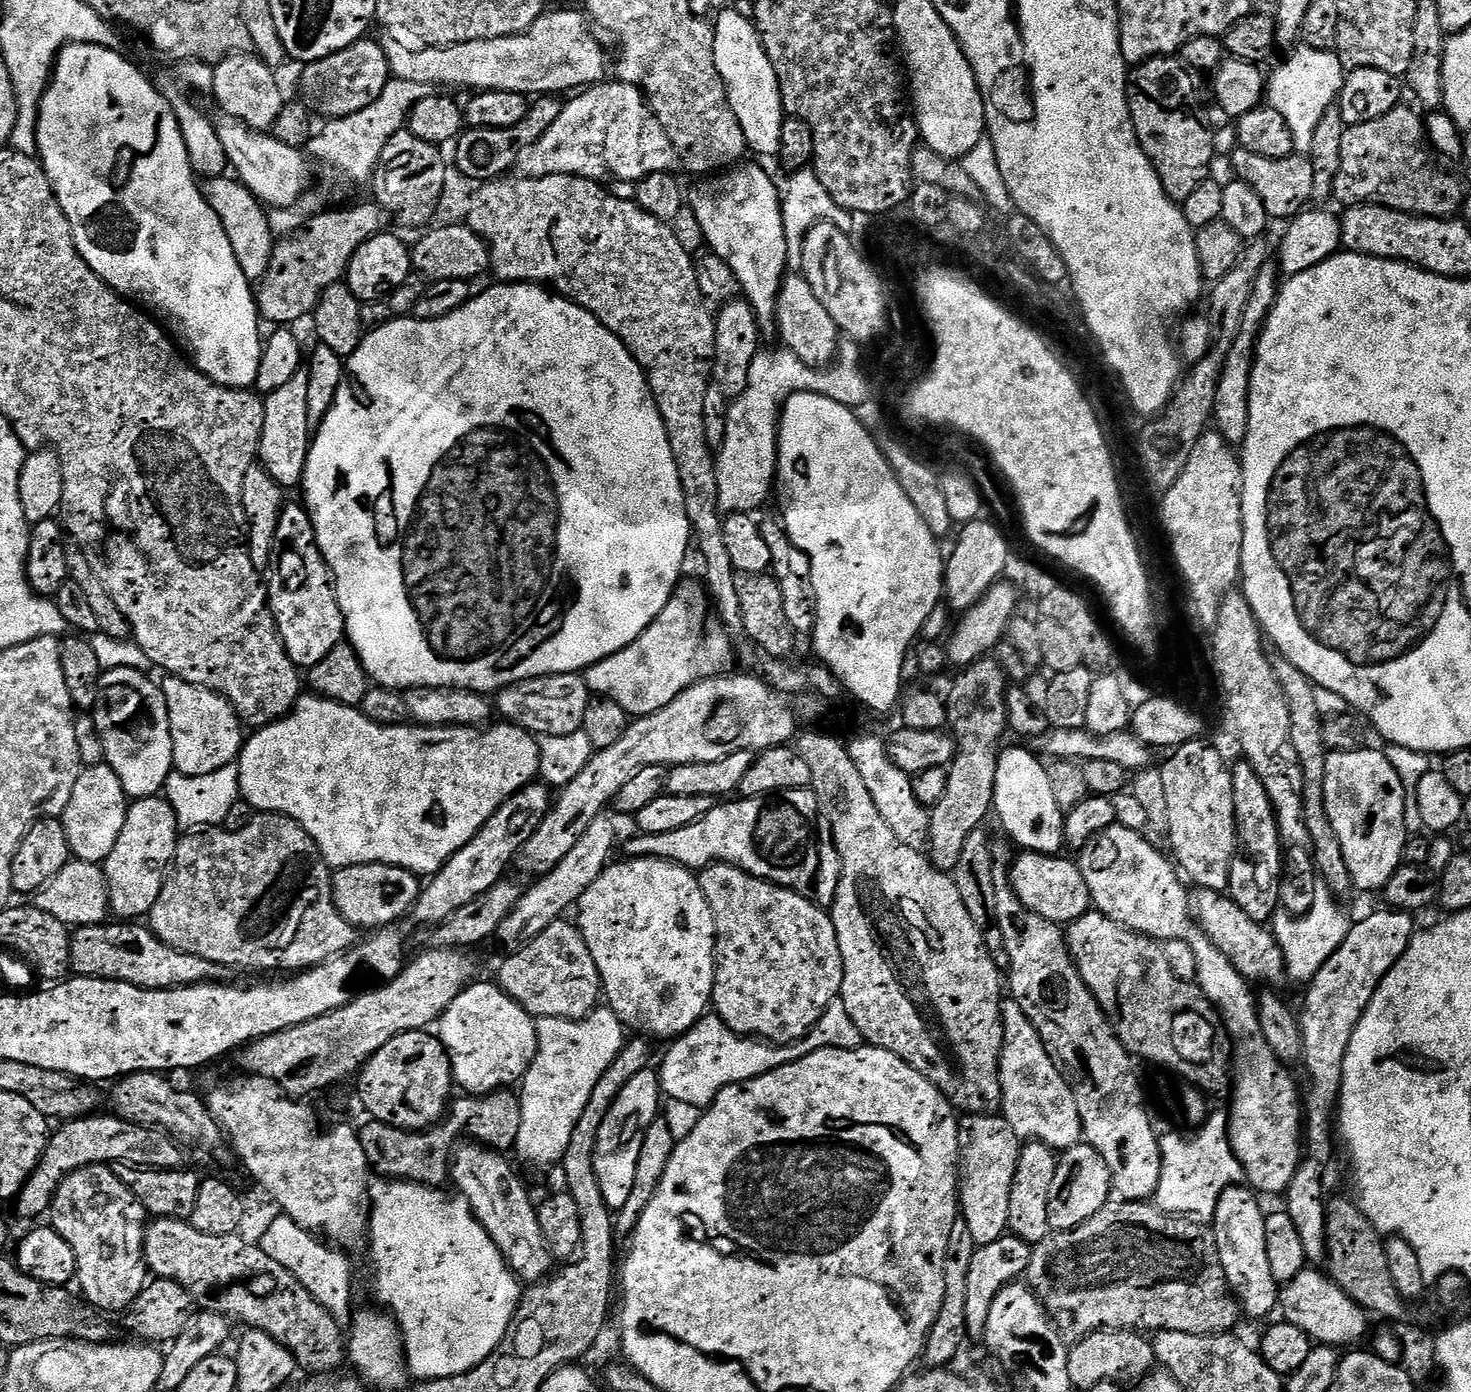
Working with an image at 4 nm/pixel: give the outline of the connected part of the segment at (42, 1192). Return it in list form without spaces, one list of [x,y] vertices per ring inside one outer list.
[[[85,1114],[78,1120],[61,1123],[60,1132],[51,1133],[49,1146],[40,1157],[40,1165],[33,1170],[19,1194],[18,1205],[22,1215],[40,1216],[43,1212],[45,1215],[65,1178],[91,1164],[116,1166],[119,1160],[132,1160],[128,1162],[145,1170],[180,1170],[185,1167],[185,1149],[178,1143],[177,1137],[163,1128],[121,1120],[115,1114],[100,1115]]]

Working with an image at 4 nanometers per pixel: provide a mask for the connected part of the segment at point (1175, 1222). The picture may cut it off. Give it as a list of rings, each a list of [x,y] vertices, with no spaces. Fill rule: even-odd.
[[[1110,1202],[1102,1210],[1098,1210],[1094,1218],[1082,1222],[1082,1226],[1074,1230],[1049,1232],[1046,1238],[1042,1238],[1040,1244],[1033,1247],[1030,1266],[1026,1273],[1026,1283],[1032,1293],[1042,1301],[1045,1310],[1048,1311],[1048,1317],[1052,1319],[1052,1323],[1060,1331],[1060,1336],[1065,1342],[1075,1342],[1081,1340],[1083,1336],[1090,1335],[1091,1332],[1101,1330],[1145,1330],[1144,1328],[1161,1332],[1178,1330],[1182,1334],[1215,1336],[1231,1333],[1235,1329],[1232,1327],[1242,1320],[1242,1309],[1232,1289],[1228,1287],[1228,1279],[1222,1270],[1215,1231],[1207,1223],[1163,1212],[1152,1202]]]

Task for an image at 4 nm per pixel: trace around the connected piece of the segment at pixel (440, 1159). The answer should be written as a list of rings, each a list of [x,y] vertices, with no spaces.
[[[501,1090],[492,1092],[488,1096],[465,1095],[460,1099],[464,1100],[458,1101],[459,1099],[457,1099],[451,1105],[443,1122],[418,1132],[410,1132],[406,1128],[395,1128],[382,1123],[380,1120],[369,1119],[368,1125],[359,1129],[359,1134],[362,1146],[368,1155],[371,1171],[390,1180],[409,1180],[415,1184],[428,1184],[431,1188],[444,1188],[449,1183],[452,1158],[458,1147],[458,1141],[461,1139],[459,1136],[463,1132],[468,1135],[465,1137],[475,1138],[479,1143],[501,1154],[515,1149],[518,1130],[522,1126],[522,1106],[519,1095],[515,1091]]]

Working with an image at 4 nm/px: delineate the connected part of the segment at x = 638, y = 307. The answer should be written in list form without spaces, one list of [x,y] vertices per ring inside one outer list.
[[[512,174],[507,178],[490,180],[479,185],[480,188],[472,196],[472,201],[468,204],[468,217],[466,223],[483,237],[488,244],[488,253],[492,256],[491,271],[497,272],[499,279],[504,282],[515,282],[517,284],[539,284],[541,286],[555,286],[569,300],[574,300],[582,305],[587,312],[594,314],[632,351],[632,356],[644,367],[644,372],[648,375],[648,384],[652,388],[652,393],[656,399],[658,410],[664,419],[664,425],[670,438],[670,450],[674,450],[674,458],[678,466],[678,474],[682,482],[684,491],[684,505],[688,520],[692,524],[692,531],[695,533],[694,544],[700,547],[700,552],[704,555],[704,572],[708,575],[706,579],[706,591],[714,605],[714,612],[720,615],[719,623],[733,637],[744,636],[742,626],[742,602],[738,599],[738,586],[736,577],[738,575],[730,562],[730,554],[726,551],[726,542],[722,531],[722,513],[718,506],[718,478],[716,477],[716,456],[714,450],[706,442],[706,390],[709,384],[713,383],[712,360],[716,356],[716,317],[713,309],[705,300],[702,290],[698,290],[698,278],[696,277],[696,266],[693,257],[678,242],[678,238],[672,233],[671,227],[665,221],[654,218],[654,214],[646,214],[636,205],[635,200],[619,200],[603,183],[587,180],[581,176],[521,176]]]

